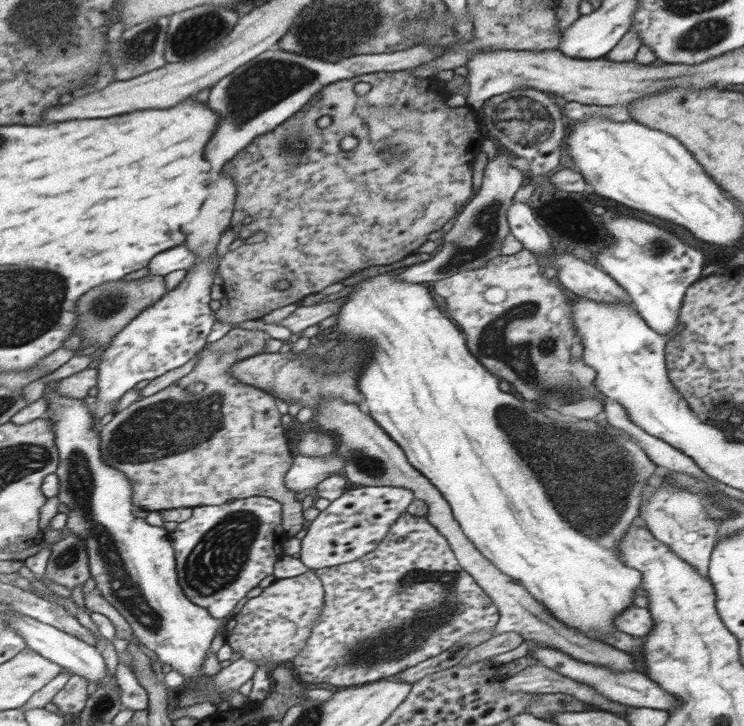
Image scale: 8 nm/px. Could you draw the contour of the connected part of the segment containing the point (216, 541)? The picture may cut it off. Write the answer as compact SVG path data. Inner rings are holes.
M264 496L236 500L224 506L195 507L190 518L177 523L176 529L169 532L172 548L176 552L178 582L186 597L204 607L214 618L228 616L252 588L259 586L261 580L273 573L275 564L282 557L282 545L287 538L282 518L282 504Z

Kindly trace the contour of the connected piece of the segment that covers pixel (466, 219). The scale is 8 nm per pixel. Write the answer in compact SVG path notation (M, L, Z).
M498 153L486 164L480 190L463 206L454 226L443 236L439 249L429 260L407 266L402 274L398 274L398 278L415 284L437 281L457 272L482 268L492 258L501 254L502 244L510 232L506 210L512 206L513 196L524 182L524 171L514 168L508 159L506 155Z

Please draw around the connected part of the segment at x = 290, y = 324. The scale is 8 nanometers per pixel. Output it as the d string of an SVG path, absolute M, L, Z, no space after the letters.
M341 297L336 300L316 303L311 306L298 307L290 316L276 322L280 326L286 326L288 333L300 334L304 332L308 326L319 324L325 318L336 314L340 310L340 306L344 304L346 297Z

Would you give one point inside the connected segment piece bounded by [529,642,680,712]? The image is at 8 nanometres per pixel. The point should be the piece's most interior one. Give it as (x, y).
(636, 689)

